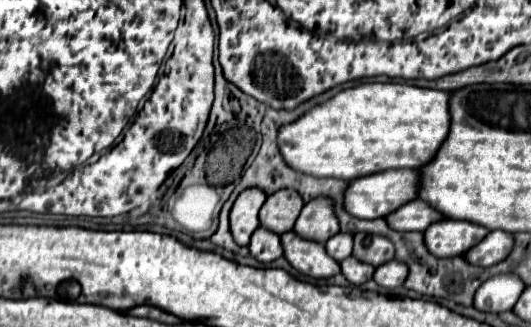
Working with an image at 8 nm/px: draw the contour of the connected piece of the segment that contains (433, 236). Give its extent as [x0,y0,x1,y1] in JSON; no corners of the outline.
[424,219,488,257]

